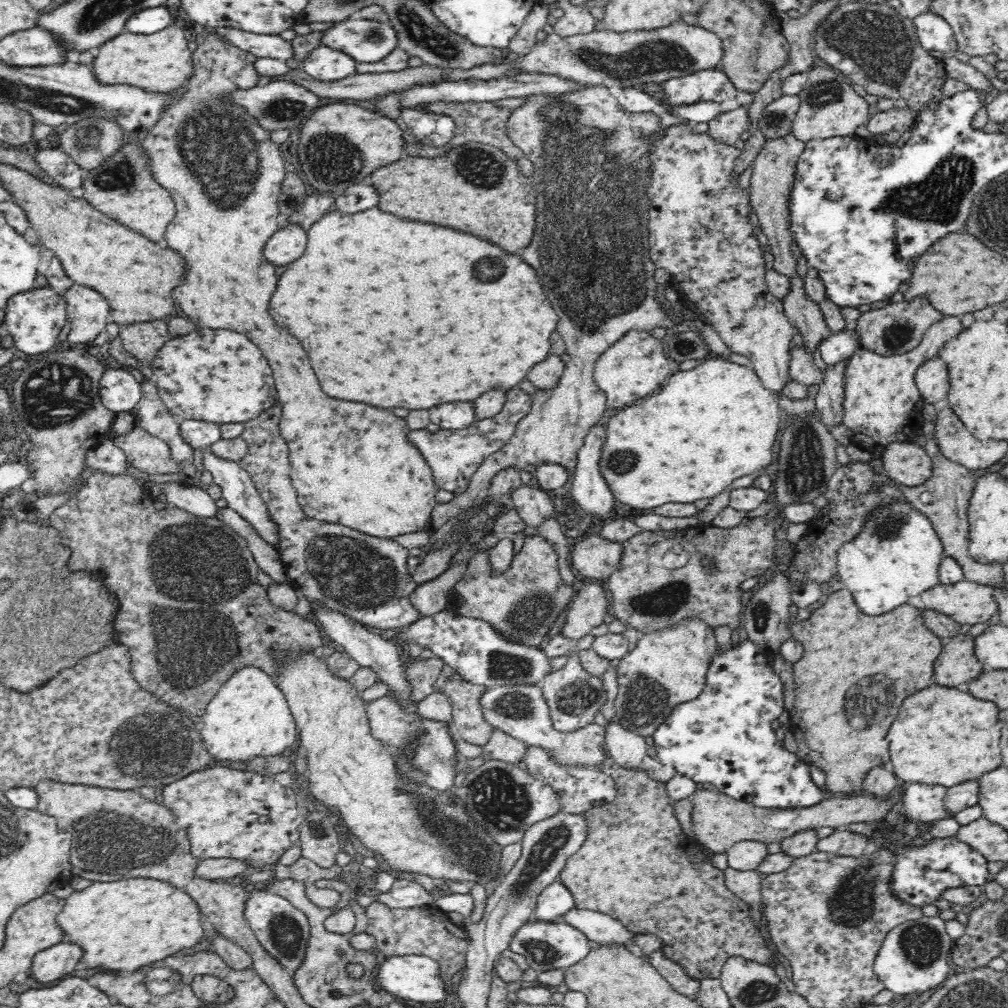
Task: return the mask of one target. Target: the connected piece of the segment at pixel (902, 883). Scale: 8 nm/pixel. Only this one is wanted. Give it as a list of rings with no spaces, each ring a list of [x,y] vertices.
[[[927,835],[926,844],[890,844],[895,858],[894,871],[890,886],[891,893],[904,904],[924,908],[933,905],[942,898],[942,892],[958,886],[982,886],[992,882],[993,876],[988,871],[988,859],[972,849],[956,835],[945,838],[934,838]]]

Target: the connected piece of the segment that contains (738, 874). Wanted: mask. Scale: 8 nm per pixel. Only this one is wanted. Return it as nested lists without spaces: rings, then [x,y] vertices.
[[[726,868],[724,871],[725,885],[732,891],[739,899],[748,903],[752,910],[750,914],[754,923],[758,927],[764,926],[764,918],[760,912],[759,906],[761,900],[761,882],[762,878],[756,870],[741,871],[734,868]]]

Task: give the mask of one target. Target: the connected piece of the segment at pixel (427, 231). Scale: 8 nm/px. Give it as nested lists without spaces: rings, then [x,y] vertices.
[[[370,208],[350,216],[330,210],[322,216],[308,230],[308,248],[304,256],[292,262],[286,268],[286,272],[280,276],[278,288],[270,302],[270,314],[280,326],[284,326],[290,334],[294,334],[302,342],[304,350],[312,360],[312,368],[320,380],[320,386],[328,396],[340,398],[340,400],[366,402],[380,408],[410,408],[410,410],[432,408],[444,402],[476,400],[480,394],[492,388],[508,390],[520,384],[528,376],[528,370],[534,364],[548,358],[550,354],[548,340],[550,340],[550,334],[556,330],[556,322],[558,322],[556,312],[552,310],[548,298],[542,292],[536,272],[532,270],[532,266],[522,262],[520,256],[506,254],[502,248],[498,248],[496,244],[484,238],[472,236],[460,230],[452,230],[446,226],[402,220],[378,208]]]

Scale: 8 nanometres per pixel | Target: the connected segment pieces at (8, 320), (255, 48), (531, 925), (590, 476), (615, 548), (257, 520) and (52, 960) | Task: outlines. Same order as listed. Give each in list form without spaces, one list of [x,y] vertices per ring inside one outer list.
[[[33,287],[28,292],[12,298],[12,302],[6,308],[4,322],[9,334],[12,335],[14,346],[31,355],[48,352],[56,346],[60,330],[66,324],[66,318],[66,301],[61,293],[56,292],[51,287]]]
[[[212,28],[219,36],[226,38],[233,46],[252,53],[260,58],[276,58],[290,63],[294,56],[291,42],[283,40],[280,35],[253,34],[238,28]]]
[[[535,919],[526,921],[510,942],[508,949],[523,956],[528,965],[538,974],[549,970],[566,968],[578,964],[592,950],[593,944],[581,931],[564,922],[550,923]]]
[[[596,423],[584,437],[584,444],[577,453],[571,490],[572,499],[577,506],[600,520],[610,518],[615,502],[615,497],[600,471],[606,426],[607,424]]]
[[[593,535],[574,544],[572,555],[572,568],[590,580],[600,581],[610,576],[620,564],[624,545],[621,542],[608,541],[606,537]]]
[[[204,449],[204,456],[202,456],[202,464],[204,469],[212,474],[214,483],[222,489],[222,496],[224,501],[228,503],[228,507],[233,508],[243,519],[250,522],[252,527],[256,529],[258,535],[268,542],[276,551],[277,542],[279,541],[280,533],[276,523],[272,523],[266,503],[262,501],[262,496],[257,492],[256,486],[252,483],[252,478],[246,470],[243,470],[238,463],[219,458],[216,454],[210,452],[210,449]]]
[[[63,940],[34,956],[30,968],[31,976],[38,982],[58,980],[58,978],[79,968],[80,958],[82,958],[82,948],[78,948],[78,944]]]

